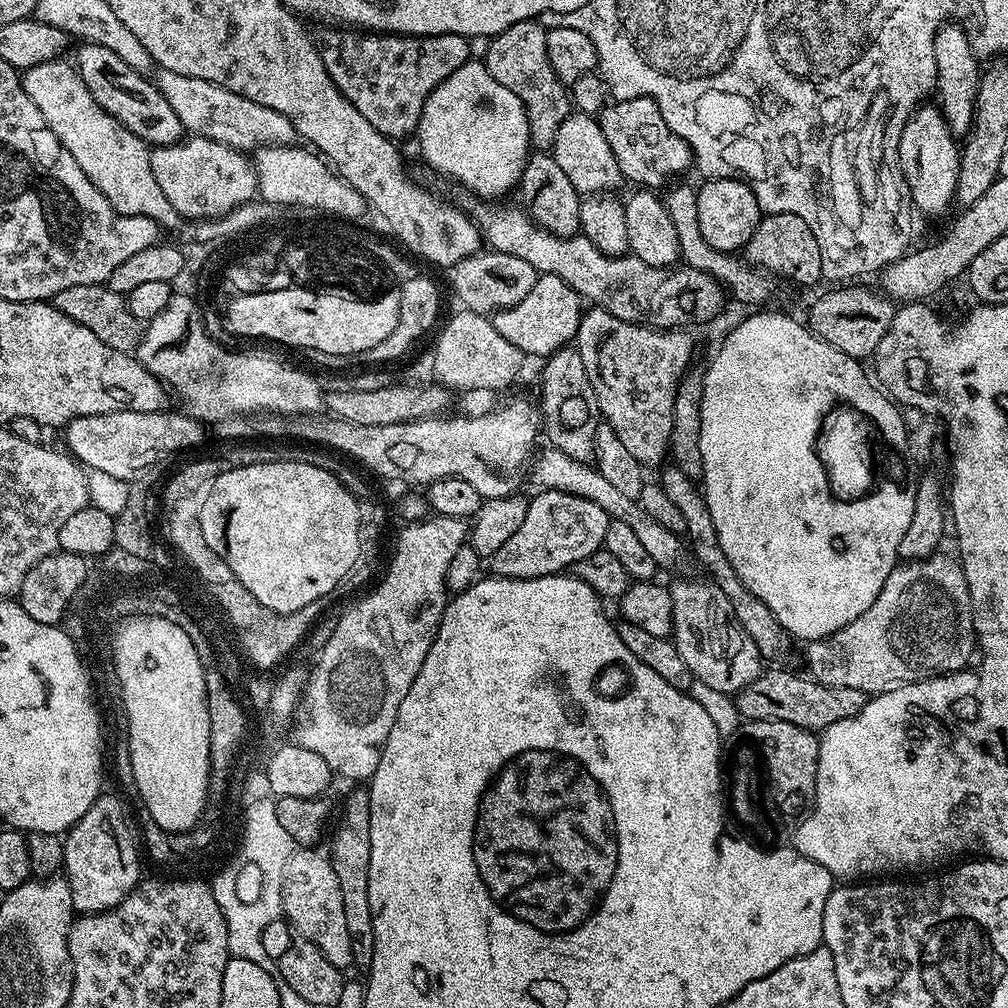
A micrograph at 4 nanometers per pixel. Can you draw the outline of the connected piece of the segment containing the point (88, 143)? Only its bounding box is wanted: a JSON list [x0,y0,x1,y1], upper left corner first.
[22,58,182,230]

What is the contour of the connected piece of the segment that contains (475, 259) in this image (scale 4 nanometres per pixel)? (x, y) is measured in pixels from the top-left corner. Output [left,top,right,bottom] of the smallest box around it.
[452,250,538,317]

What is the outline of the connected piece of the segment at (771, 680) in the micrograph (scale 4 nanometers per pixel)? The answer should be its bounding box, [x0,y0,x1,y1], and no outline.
[735,672,866,734]

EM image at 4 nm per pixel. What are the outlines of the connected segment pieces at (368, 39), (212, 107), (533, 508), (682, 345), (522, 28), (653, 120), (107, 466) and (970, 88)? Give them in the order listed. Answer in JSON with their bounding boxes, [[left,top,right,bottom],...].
[[318,28,474,142],[158,68,298,154],[490,488,609,580],[574,306,693,466],[482,19,574,150],[598,96,693,190],[63,412,205,481],[934,22,982,138]]

